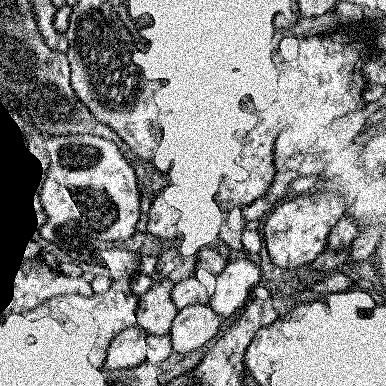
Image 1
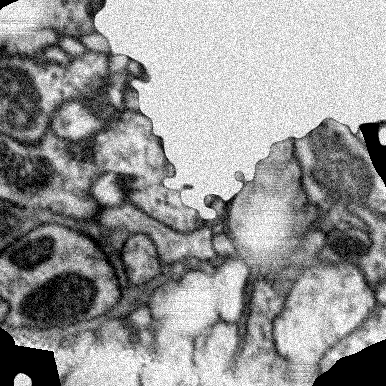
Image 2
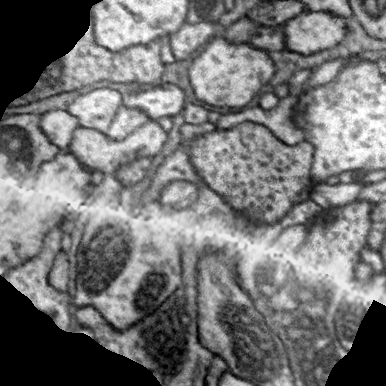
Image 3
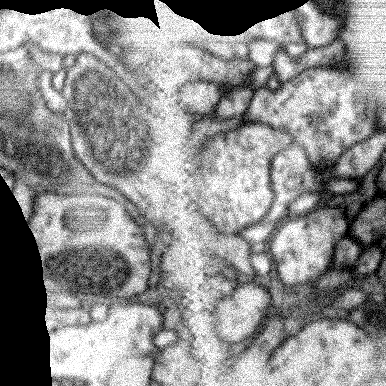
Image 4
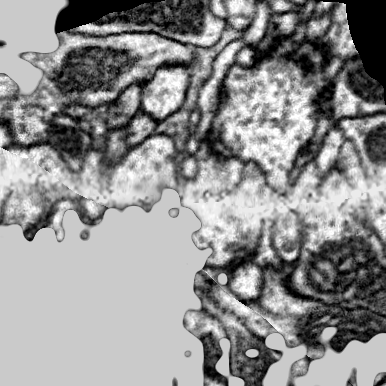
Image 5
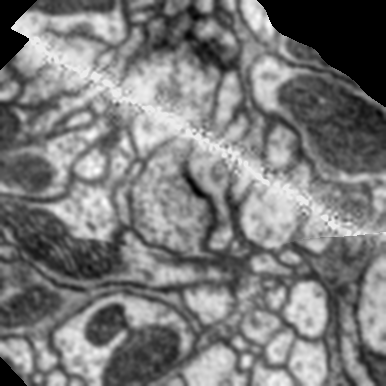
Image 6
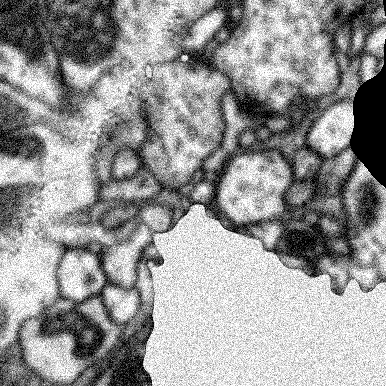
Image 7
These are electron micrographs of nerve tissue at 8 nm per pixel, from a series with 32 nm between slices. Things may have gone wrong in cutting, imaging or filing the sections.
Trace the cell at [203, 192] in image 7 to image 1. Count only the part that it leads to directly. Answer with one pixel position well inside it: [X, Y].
[251, 239]

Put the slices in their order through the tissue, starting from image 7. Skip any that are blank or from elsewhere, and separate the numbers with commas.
7, 3, 5, 2, 1, 4, 6

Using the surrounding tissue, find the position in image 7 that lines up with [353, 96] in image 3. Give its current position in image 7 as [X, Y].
[295, 66]

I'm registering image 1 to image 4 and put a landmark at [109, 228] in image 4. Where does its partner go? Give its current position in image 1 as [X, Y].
[101, 169]

